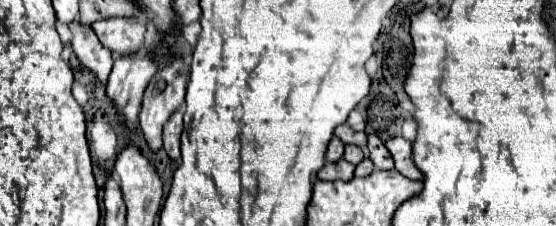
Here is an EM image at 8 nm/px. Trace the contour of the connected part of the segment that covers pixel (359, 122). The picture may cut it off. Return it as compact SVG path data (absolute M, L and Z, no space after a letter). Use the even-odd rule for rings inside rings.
M353 110L350 112L346 124L350 126L354 131L364 131L366 127L366 120L362 114Z

